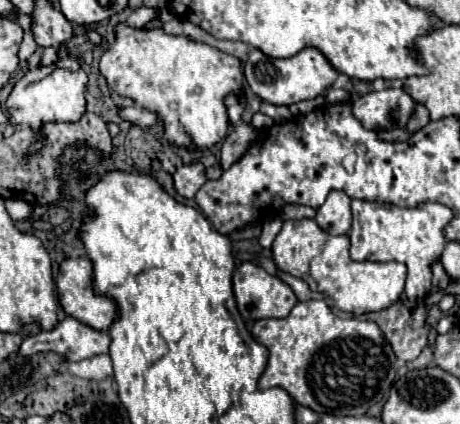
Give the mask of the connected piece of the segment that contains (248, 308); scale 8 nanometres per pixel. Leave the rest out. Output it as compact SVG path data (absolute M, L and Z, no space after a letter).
M244 262L234 272L234 296L238 302L238 310L246 322L254 322L260 318L286 318L298 302L296 294L288 284L284 284L278 276L272 276L264 268L250 262Z

